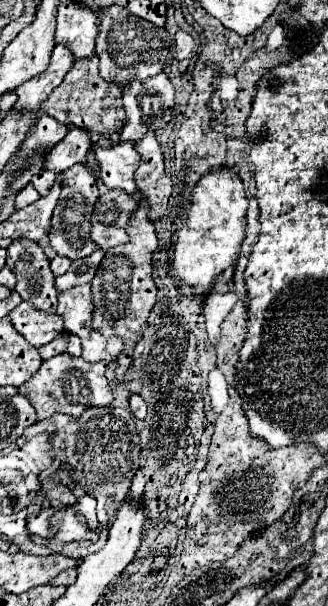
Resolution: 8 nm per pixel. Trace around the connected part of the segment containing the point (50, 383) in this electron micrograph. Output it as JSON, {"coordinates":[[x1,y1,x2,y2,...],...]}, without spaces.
{"coordinates":[[70,354,54,356,52,360,42,362,40,370,18,388,22,396,28,396,36,412,44,418,60,412,60,414,70,414,74,418,80,418,80,414,90,408,90,406,110,406,114,396,112,396,112,384,106,380,104,374,106,364,96,362,90,364,84,358,74,358]]}

